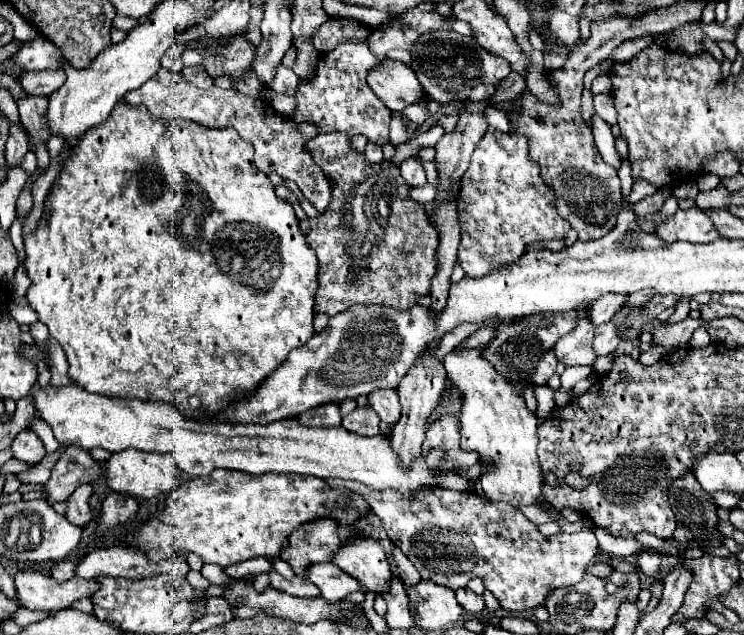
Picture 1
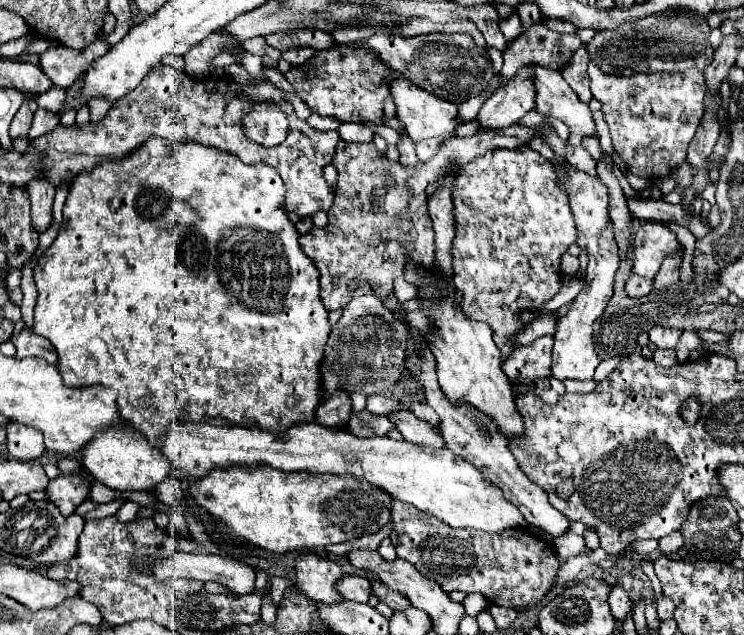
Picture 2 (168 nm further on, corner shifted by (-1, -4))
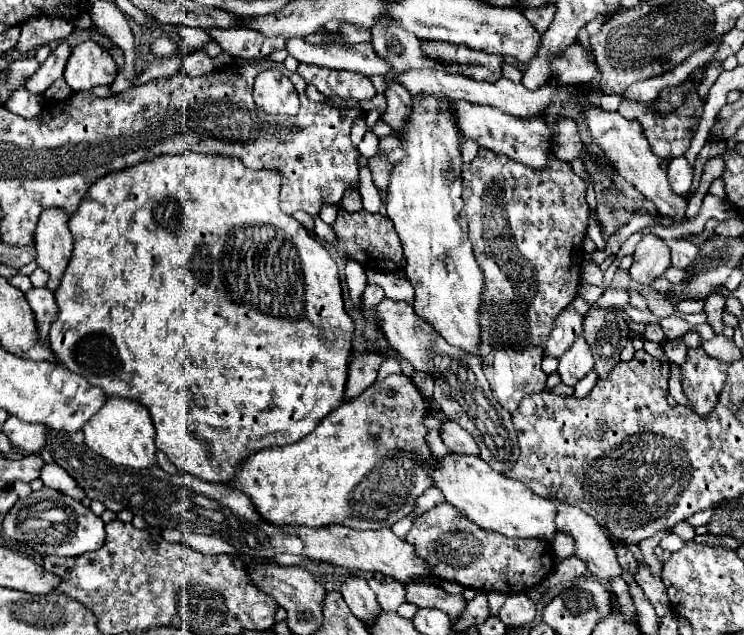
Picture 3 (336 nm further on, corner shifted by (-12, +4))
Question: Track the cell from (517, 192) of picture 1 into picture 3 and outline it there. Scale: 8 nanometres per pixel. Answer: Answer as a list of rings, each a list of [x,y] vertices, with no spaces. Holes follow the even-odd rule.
[[[480,148],[478,156],[470,162],[464,164],[462,170],[462,200],[464,200],[464,208],[460,214],[464,214],[466,222],[468,222],[468,234],[470,234],[470,242],[474,246],[474,254],[476,260],[480,262],[480,268],[484,270],[486,282],[484,282],[484,306],[482,306],[482,362],[484,362],[484,374],[492,386],[492,394],[496,396],[496,400],[512,414],[518,404],[522,402],[524,396],[534,394],[534,392],[542,392],[546,388],[546,374],[540,368],[542,362],[542,350],[544,344],[548,340],[548,334],[552,330],[552,322],[556,320],[556,314],[560,314],[560,310],[564,310],[564,306],[568,306],[576,294],[578,294],[578,282],[580,282],[580,266],[582,266],[582,240],[586,236],[586,228],[588,228],[588,202],[586,202],[586,184],[580,176],[574,174],[572,166],[560,158],[556,158],[556,154],[552,154],[552,162],[548,164],[548,170],[528,170],[528,166],[520,164],[520,162],[512,162],[512,158],[504,158],[504,154],[496,154],[488,148]]]

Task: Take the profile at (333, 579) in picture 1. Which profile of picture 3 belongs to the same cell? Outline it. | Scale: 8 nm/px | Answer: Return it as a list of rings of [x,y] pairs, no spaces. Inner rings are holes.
[[[370,578],[368,580],[370,588],[374,590],[376,598],[378,598],[378,604],[384,608],[384,610],[396,610],[406,598],[404,598],[404,584],[396,582],[396,580],[378,580],[378,578]]]

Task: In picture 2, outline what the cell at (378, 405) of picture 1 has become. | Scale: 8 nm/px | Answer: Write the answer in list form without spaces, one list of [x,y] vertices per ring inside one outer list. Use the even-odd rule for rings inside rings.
[[[403,410],[399,414],[393,414],[389,416],[395,424],[397,424],[397,430],[405,436],[405,440],[413,442],[413,444],[419,444],[419,446],[429,446],[429,448],[443,448],[445,446],[445,440],[443,436],[425,420],[419,420],[417,416],[413,416],[409,410]]]

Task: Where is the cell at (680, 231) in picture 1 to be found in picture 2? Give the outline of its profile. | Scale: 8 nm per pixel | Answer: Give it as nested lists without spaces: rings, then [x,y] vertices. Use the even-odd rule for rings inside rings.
[[[645,222],[633,238],[633,272],[643,278],[653,278],[665,256],[679,248],[675,234],[659,222]]]

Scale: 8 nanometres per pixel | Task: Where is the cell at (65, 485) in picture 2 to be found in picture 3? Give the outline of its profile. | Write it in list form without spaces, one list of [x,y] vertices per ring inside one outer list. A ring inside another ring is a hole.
[[[46,464],[42,474],[40,474],[40,480],[44,482],[44,486],[54,488],[54,490],[58,490],[62,494],[68,494],[70,498],[82,500],[86,496],[84,490],[76,484],[76,480],[64,468],[60,468],[58,464]]]

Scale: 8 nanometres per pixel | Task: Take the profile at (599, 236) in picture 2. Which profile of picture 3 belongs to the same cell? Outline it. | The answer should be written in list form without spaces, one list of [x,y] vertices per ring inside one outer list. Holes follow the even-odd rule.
[[[578,336],[570,350],[560,356],[558,360],[558,374],[560,380],[568,386],[574,386],[580,378],[584,378],[594,368],[594,358],[588,342],[584,342],[584,336]]]

